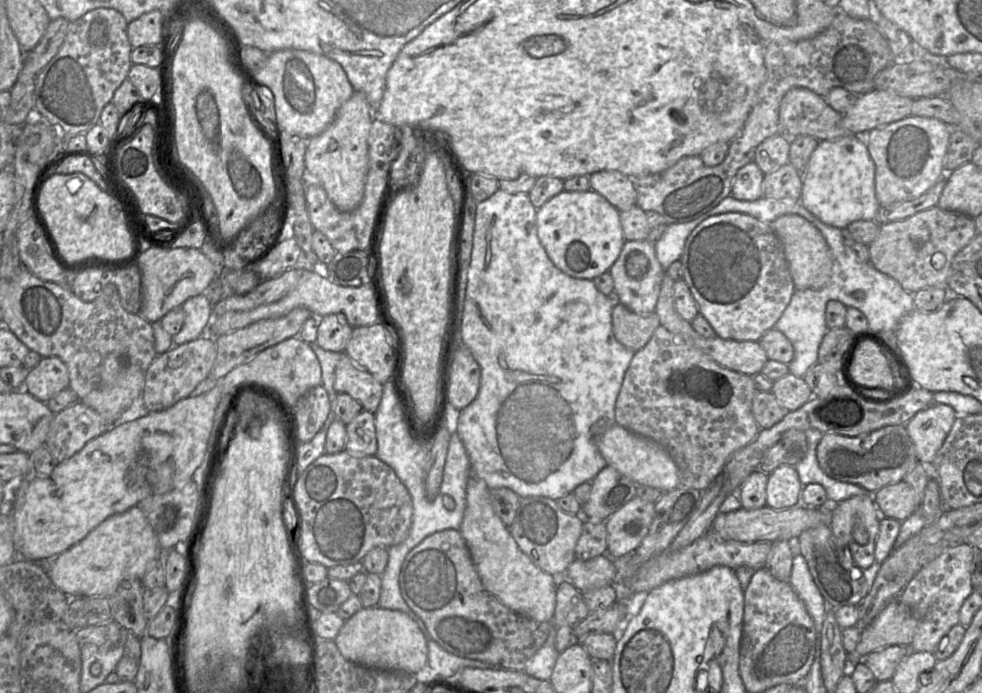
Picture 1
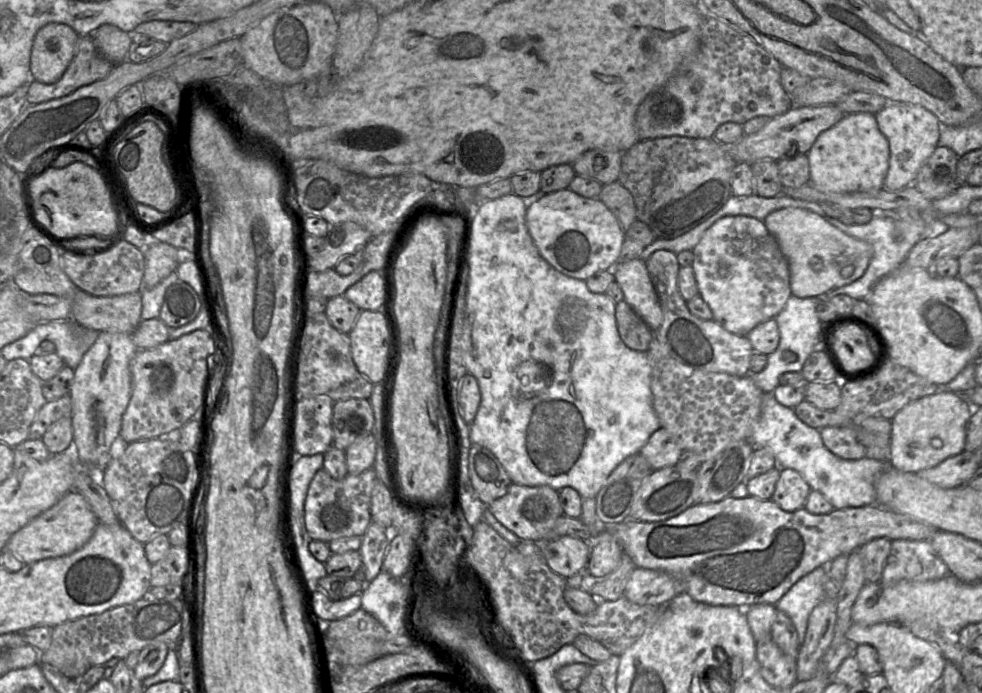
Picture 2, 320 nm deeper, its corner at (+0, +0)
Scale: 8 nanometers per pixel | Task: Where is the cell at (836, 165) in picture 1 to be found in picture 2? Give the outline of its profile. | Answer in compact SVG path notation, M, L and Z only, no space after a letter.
M869 112L846 114L836 125L817 137L807 156L810 182L822 191L836 193L878 191L884 187L889 168L889 142L879 130L875 114Z

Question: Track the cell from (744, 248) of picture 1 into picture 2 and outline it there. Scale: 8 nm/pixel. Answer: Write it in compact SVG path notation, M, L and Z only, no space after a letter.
M736 215L736 216L725 216L721 219L717 220L703 235L699 243L694 247L693 255L694 259L691 264L697 286L698 286L698 295L702 297L702 299L708 304L710 307L713 319L718 322L725 330L732 334L736 334L739 336L747 336L756 326L759 324L770 320L775 319L776 316L781 312L781 310L785 307L787 300L792 295L790 289L790 271L789 264L782 253L776 239L774 236L768 231L762 220L745 216L745 215Z

